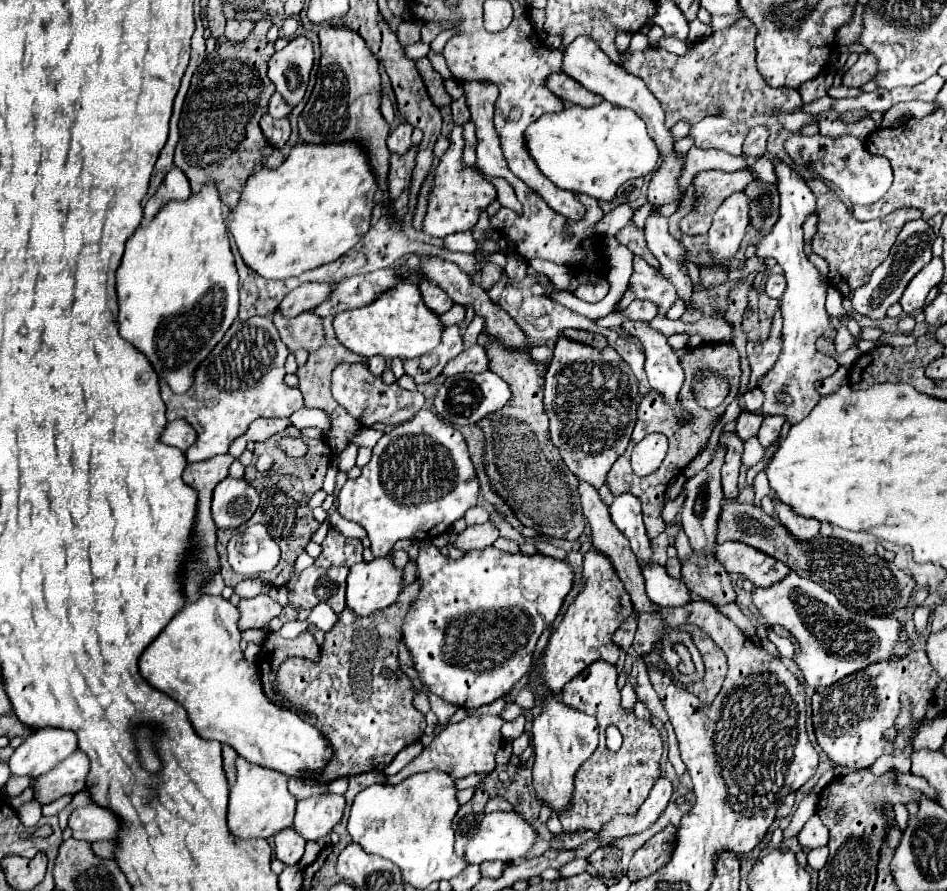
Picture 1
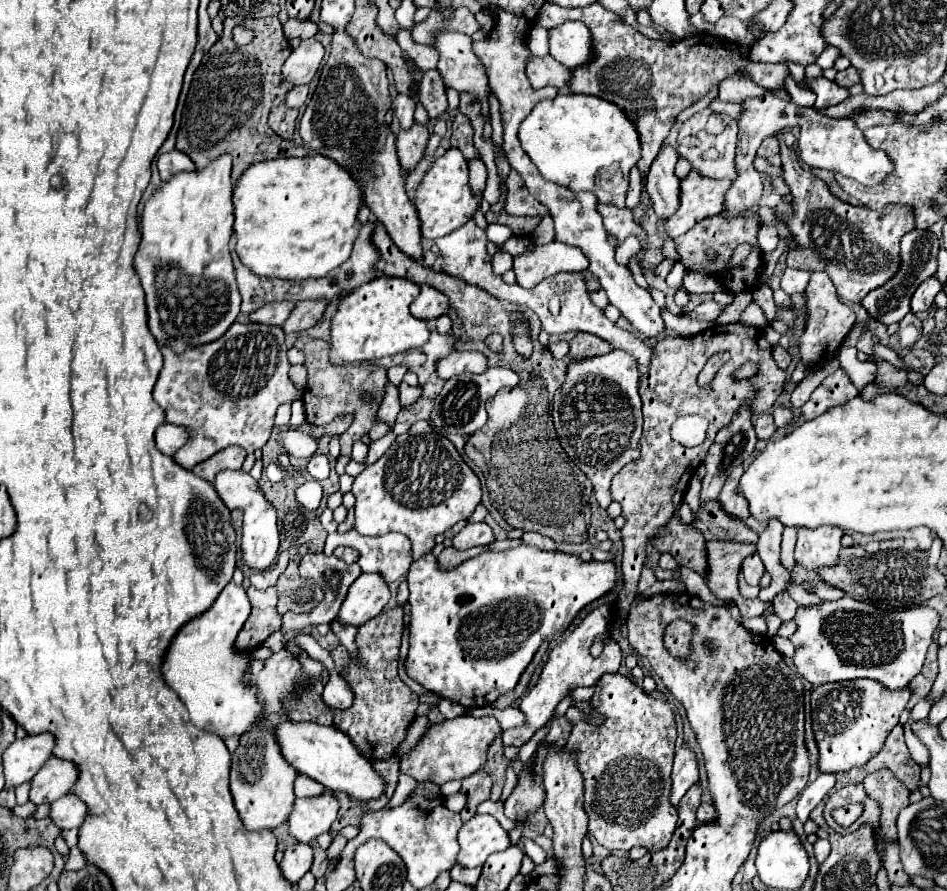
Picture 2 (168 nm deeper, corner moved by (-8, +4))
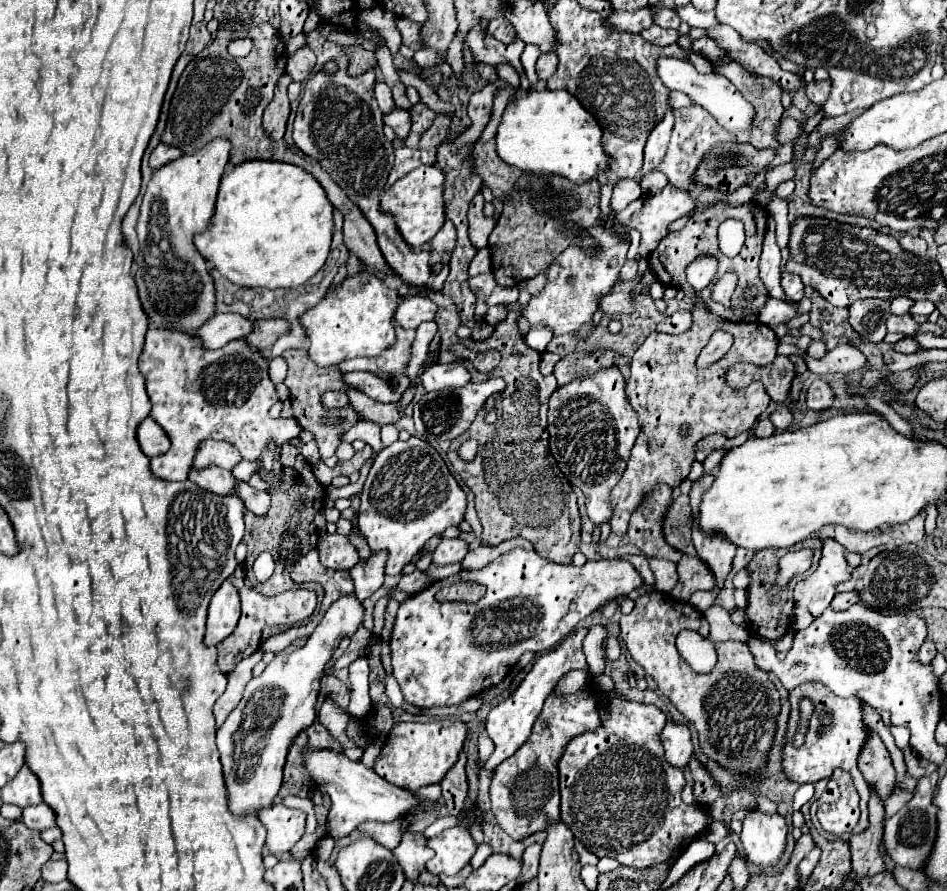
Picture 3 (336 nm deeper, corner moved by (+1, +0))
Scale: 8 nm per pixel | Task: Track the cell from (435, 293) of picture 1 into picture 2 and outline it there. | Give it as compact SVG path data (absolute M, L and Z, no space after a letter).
M420 288L418 298L410 304L410 312L414 318L432 320L448 312L448 300L442 292L434 292L434 288Z

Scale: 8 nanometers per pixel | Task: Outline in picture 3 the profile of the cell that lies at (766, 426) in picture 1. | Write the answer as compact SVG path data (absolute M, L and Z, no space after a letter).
M779 408L779 410L775 410L775 412L771 412L771 416L769 416L769 420L773 422L773 426L775 426L775 430L785 430L785 428L789 428L789 424L791 424L791 420L793 420L793 416L791 416L791 412L789 412L787 408Z

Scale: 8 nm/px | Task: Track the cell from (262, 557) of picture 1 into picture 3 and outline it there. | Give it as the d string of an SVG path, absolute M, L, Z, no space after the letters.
M217 466L199 470L199 472L191 470L189 480L193 480L199 488L213 494L235 494L235 484L237 484L237 480L229 470L221 470Z

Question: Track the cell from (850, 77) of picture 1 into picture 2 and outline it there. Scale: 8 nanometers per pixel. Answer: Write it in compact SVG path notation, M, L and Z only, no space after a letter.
M846 68L844 72L838 72L836 74L836 84L842 86L842 88L850 88L854 84L858 84L858 72L854 72L854 68Z

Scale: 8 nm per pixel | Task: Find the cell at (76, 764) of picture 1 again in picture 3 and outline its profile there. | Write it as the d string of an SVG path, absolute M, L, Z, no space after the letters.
M23 766L19 774L7 786L1 788L1 794L3 794L3 802L15 804L19 808L27 808L43 802L41 782L37 780L37 774L29 766Z

